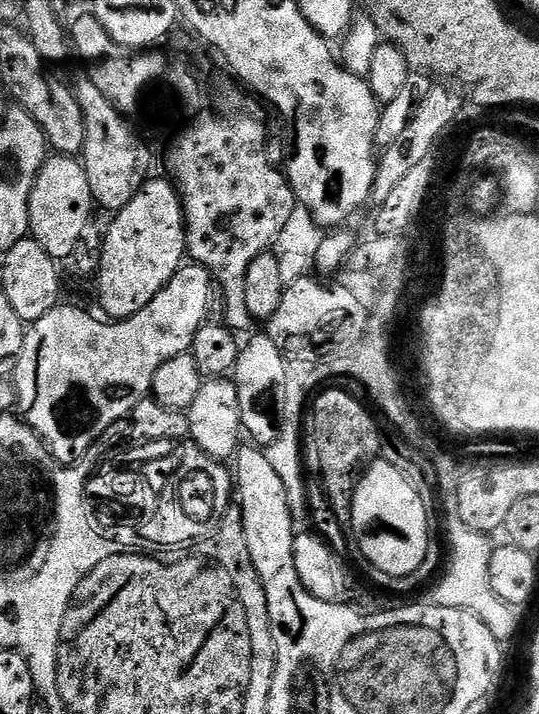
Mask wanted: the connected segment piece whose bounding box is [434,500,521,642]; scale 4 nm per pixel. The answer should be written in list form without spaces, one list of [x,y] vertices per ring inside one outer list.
[[[448,500],[448,506],[442,512],[452,512],[452,516],[442,516],[442,524],[448,527],[448,540],[452,543],[452,561],[448,564],[448,573],[440,580],[436,588],[434,602],[438,606],[466,610],[482,622],[486,622],[486,630],[494,634],[494,638],[501,642],[512,640],[520,628],[521,613],[512,604],[507,604],[498,594],[494,594],[494,586],[490,582],[490,566],[494,544],[491,544],[485,533],[474,530],[462,522],[458,504]]]

